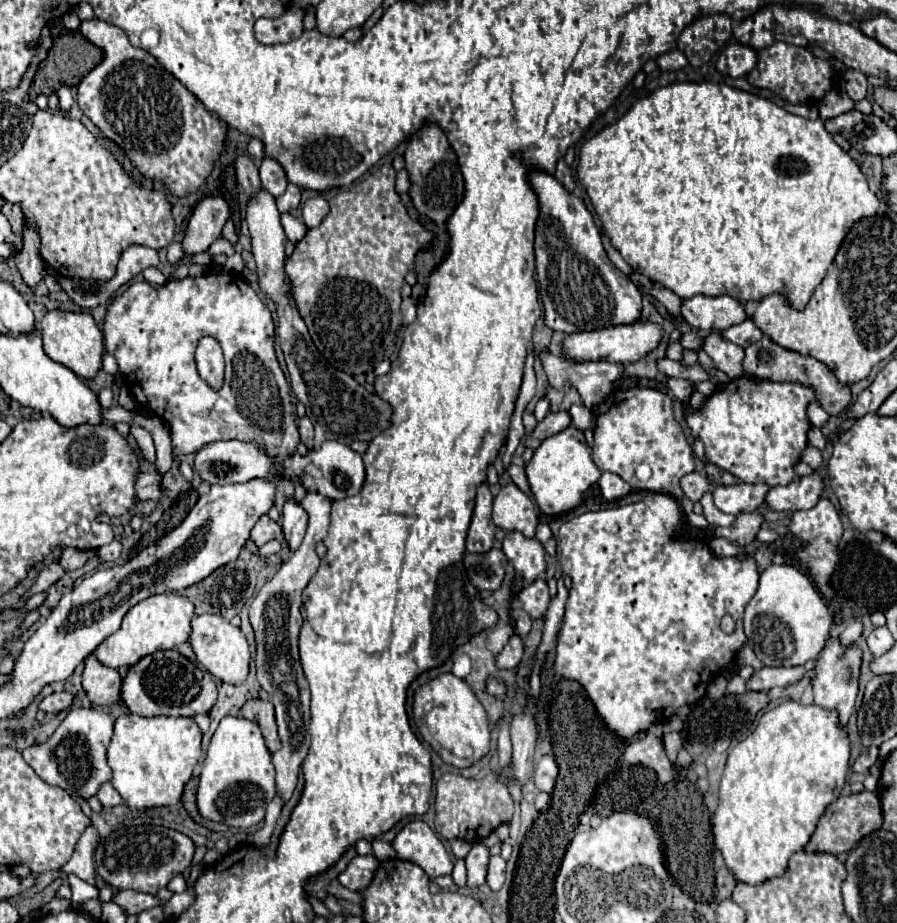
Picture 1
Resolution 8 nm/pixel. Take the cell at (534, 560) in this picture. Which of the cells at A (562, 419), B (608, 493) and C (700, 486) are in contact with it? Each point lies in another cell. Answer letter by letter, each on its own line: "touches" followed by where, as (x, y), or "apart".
A: apart
B: apart
C: apart

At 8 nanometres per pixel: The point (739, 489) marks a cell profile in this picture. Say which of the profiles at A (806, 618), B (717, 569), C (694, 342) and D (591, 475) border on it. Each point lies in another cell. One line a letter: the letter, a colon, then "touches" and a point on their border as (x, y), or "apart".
A: apart
B: apart
C: apart
D: apart

